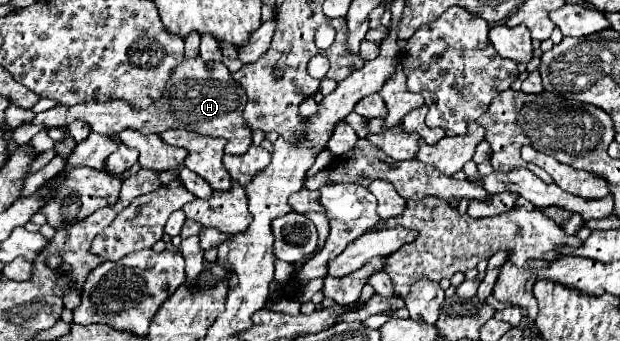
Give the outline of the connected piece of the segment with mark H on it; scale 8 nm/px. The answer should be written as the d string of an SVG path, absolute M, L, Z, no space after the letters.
M199 56L183 60L169 78L169 86L165 86L165 94L161 94L161 100L153 102L145 110L135 110L125 100L109 100L109 102L89 102L89 104L77 104L77 106L55 106L51 110L45 110L35 116L31 124L41 124L45 128L63 128L69 122L83 120L91 126L93 132L99 134L119 134L127 128L139 130L143 134L151 132L165 132L165 130L191 130L203 136L221 136L227 140L225 154L241 156L251 146L251 128L243 120L243 108L245 108L245 90L233 80L231 72L221 64L215 62L209 70L205 60Z

